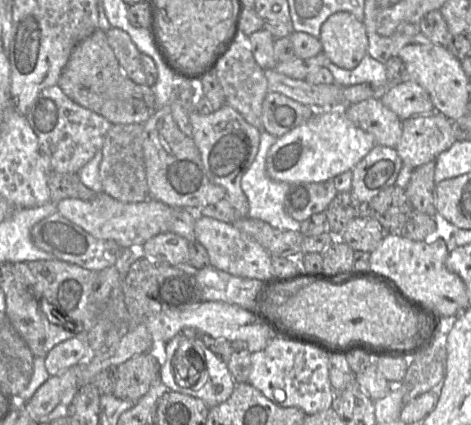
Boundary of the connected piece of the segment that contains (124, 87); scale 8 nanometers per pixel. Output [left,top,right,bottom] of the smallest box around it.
[57,29,157,124]

